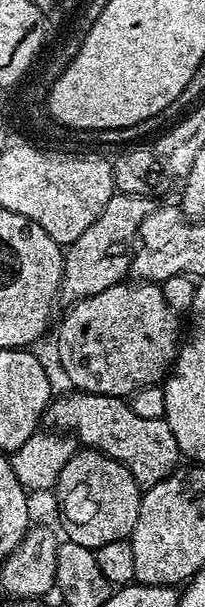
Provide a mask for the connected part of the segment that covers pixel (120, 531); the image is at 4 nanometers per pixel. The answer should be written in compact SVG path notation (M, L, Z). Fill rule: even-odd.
M76 450L58 475L55 492L58 512L63 519L65 515L64 538L68 542L96 549L132 535L143 491L131 472L105 452Z

